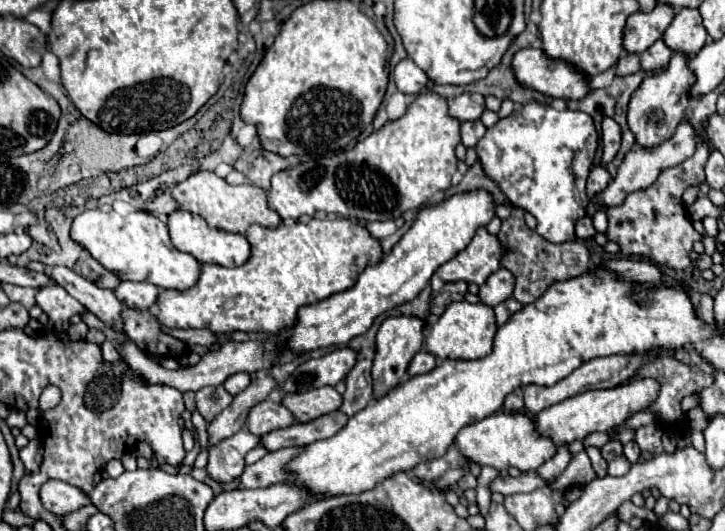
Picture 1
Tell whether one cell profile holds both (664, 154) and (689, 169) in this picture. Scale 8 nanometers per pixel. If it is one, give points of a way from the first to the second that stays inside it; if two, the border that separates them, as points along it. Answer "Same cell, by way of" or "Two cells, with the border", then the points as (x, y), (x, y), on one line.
Two cells, with the border (645, 189), (652, 186), (664, 170), (672, 166), (679, 166), (684, 160), (687, 160), (694, 154), (696, 149), (695, 135), (699, 133)

